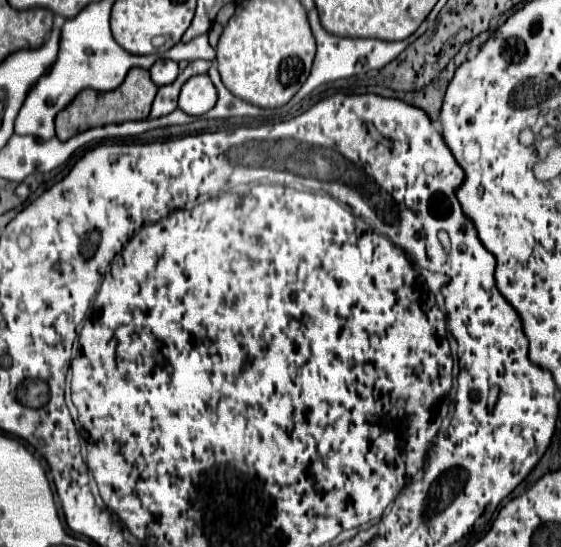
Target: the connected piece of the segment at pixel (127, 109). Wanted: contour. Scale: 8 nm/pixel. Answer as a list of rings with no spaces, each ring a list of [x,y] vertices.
[[[133,67],[125,81],[107,93],[99,93],[99,91],[81,91],[57,117],[55,117],[55,131],[57,131],[57,139],[59,141],[67,141],[73,135],[87,131],[91,127],[101,127],[107,123],[125,123],[125,121],[141,121],[149,117],[151,111],[151,103],[157,95],[157,85],[151,81],[149,71],[141,69],[141,67]]]

